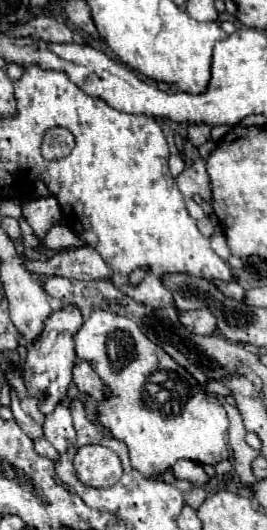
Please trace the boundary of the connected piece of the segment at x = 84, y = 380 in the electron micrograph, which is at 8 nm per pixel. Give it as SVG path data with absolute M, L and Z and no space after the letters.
M86 361L76 363L72 373L74 373L74 383L76 383L80 393L86 393L96 401L100 401L100 399L104 399L108 395L108 389L102 385L100 377L94 373L94 369Z

